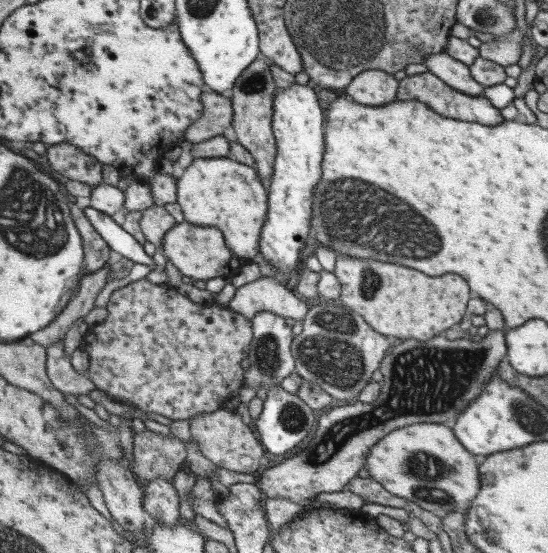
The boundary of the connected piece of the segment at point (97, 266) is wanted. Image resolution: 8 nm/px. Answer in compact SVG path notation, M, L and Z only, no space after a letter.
M71 199L68 201L68 207L83 245L84 263L82 266L84 272L93 273L100 270L106 264L107 258L109 258L110 248L99 234L95 232L91 223L86 219L84 211L79 209Z

